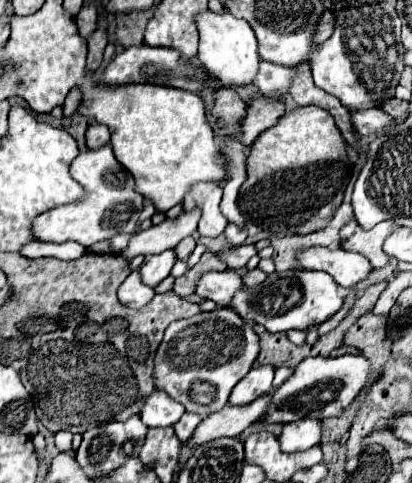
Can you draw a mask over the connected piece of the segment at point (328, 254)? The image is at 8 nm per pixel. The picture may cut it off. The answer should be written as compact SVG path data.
M337 246L333 248L305 248L299 250L295 254L299 268L303 270L323 270L327 272L339 286L343 288L351 288L357 282L361 282L363 278L369 276L371 272L371 264L367 262L367 258L363 258L357 252L347 252L341 250Z

